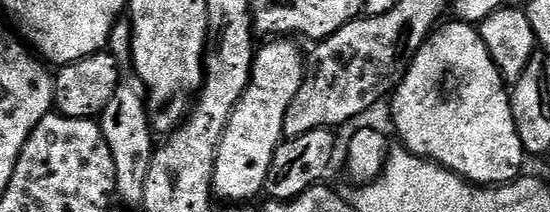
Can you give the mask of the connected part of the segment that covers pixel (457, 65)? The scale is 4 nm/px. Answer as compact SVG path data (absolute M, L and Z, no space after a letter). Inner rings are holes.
M443 23L430 33L414 55L410 69L394 89L389 101L394 128L402 139L399 141L409 152L441 164L472 184L508 184L518 179L518 167L522 164L524 153L512 118L507 81L503 80L496 62L492 62L492 54L488 54L488 46L484 46L481 31L472 24L449 23Z

